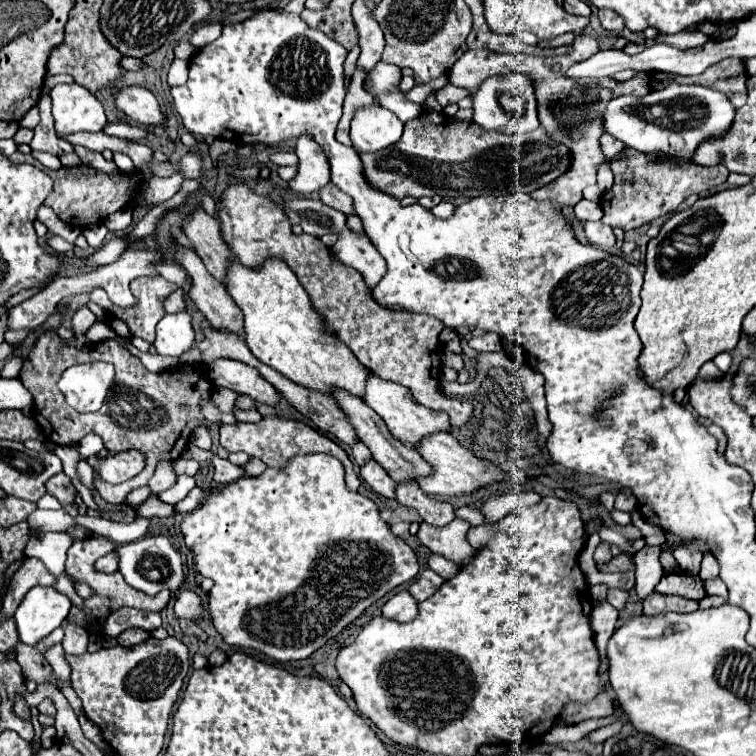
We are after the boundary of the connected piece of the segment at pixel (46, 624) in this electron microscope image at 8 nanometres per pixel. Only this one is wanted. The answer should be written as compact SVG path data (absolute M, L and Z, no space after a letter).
M53 586L31 588L13 616L21 642L35 646L41 638L49 636L65 622L69 610L69 596L61 594Z

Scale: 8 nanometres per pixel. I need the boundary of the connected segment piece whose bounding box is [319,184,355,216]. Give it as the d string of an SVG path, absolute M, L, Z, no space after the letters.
M333 184L325 186L325 188L319 192L319 198L321 198L327 206L331 206L331 208L335 208L335 210L343 212L345 216L355 214L353 198L349 198L349 196L347 196L347 194L343 194L341 190L337 190Z

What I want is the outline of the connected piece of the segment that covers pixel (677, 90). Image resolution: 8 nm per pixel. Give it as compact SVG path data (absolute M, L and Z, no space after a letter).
M669 84L661 90L653 90L647 96L641 96L641 98L617 96L617 98L609 100L609 104L603 112L603 130L607 134L619 138L625 146L635 148L635 150L645 152L645 154L665 152L665 154L675 156L675 158L689 158L689 154L693 154L693 150L697 150L697 146L703 140L719 138L721 134L725 134L725 130L729 130L733 118L735 118L735 108L725 98L725 94L721 94L713 88L699 86L699 84Z

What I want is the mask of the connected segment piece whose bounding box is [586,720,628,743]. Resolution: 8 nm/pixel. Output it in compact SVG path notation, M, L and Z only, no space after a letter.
M620 720L620 721L614 722L608 726L605 726L593 731L586 738L593 743L603 743L608 738L619 733L622 727L627 723L628 723L628 720Z

